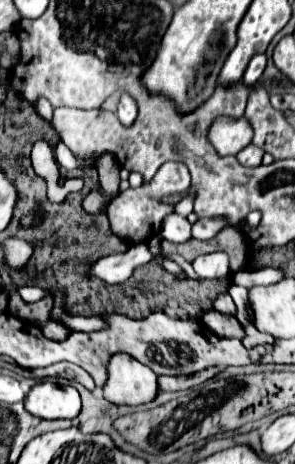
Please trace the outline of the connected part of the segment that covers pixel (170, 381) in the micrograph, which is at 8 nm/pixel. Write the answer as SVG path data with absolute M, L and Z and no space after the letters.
M208 368L204 372L198 372L198 374L190 374L190 376L160 376L160 388L166 390L166 392L178 392L178 390L188 390L188 388L194 388L210 378L214 378L216 374L220 374L224 368Z

